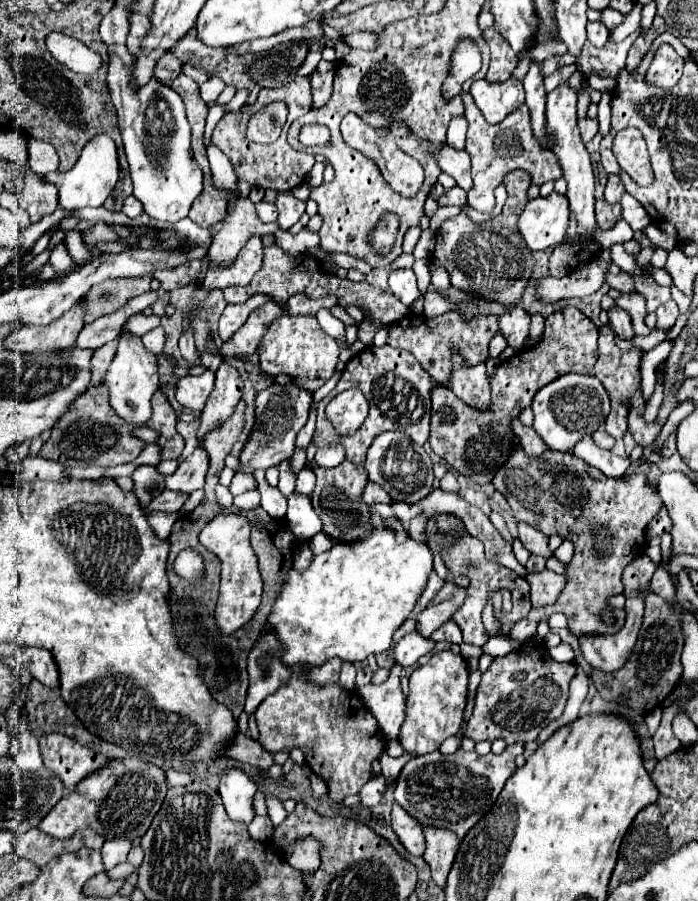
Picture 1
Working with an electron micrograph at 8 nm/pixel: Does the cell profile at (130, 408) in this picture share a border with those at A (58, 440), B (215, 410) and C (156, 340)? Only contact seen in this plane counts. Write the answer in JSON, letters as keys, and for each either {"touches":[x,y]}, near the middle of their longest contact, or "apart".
{"A":{"touches":[113,409]},"B":"apart","C":{"touches":[146,348]}}

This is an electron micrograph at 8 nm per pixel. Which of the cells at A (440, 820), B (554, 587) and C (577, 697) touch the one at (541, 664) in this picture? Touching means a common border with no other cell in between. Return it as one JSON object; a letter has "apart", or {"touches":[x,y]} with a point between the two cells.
{"A":{"touches":[515,743]},"B":"apart","C":{"touches":[564,706]}}

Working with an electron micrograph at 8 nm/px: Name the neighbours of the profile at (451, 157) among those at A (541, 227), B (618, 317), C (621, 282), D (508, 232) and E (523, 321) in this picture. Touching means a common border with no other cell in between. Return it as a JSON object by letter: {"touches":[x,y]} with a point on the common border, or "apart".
{"A":"apart","B":"apart","C":"apart","D":"apart","E":"apart"}

